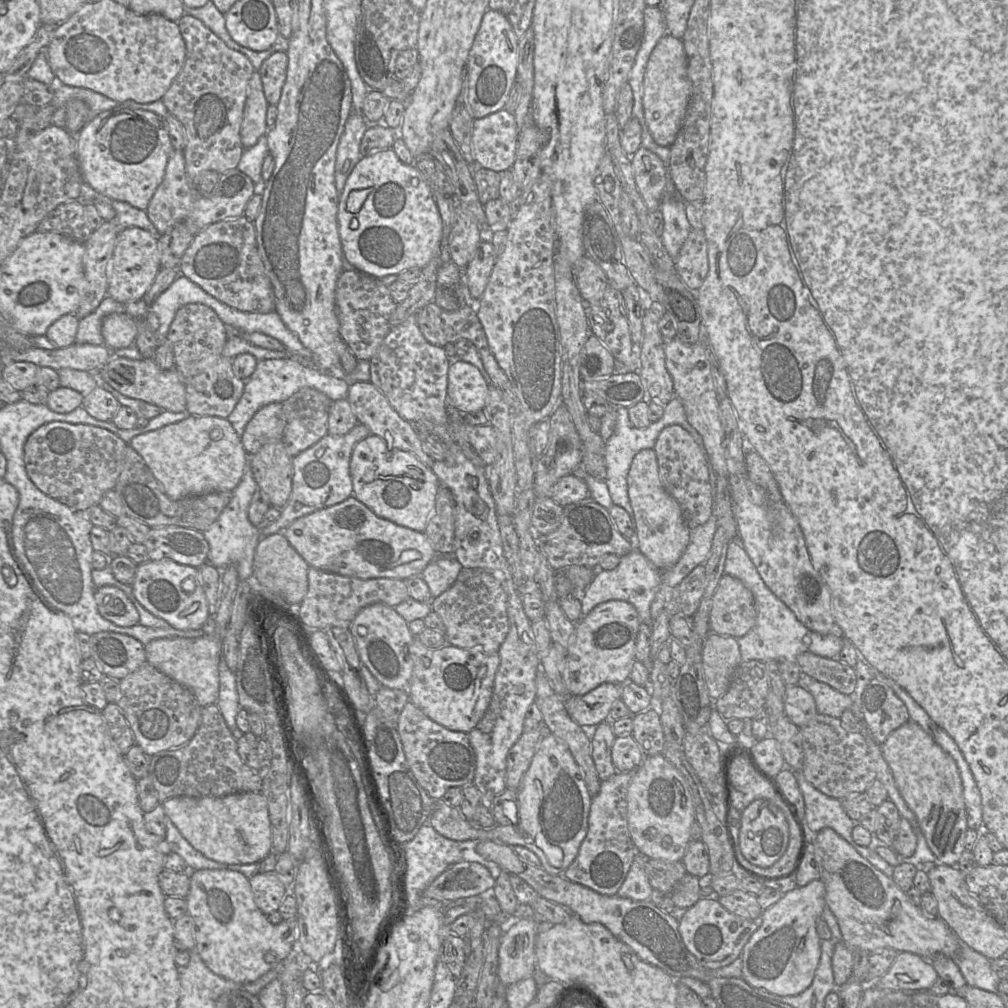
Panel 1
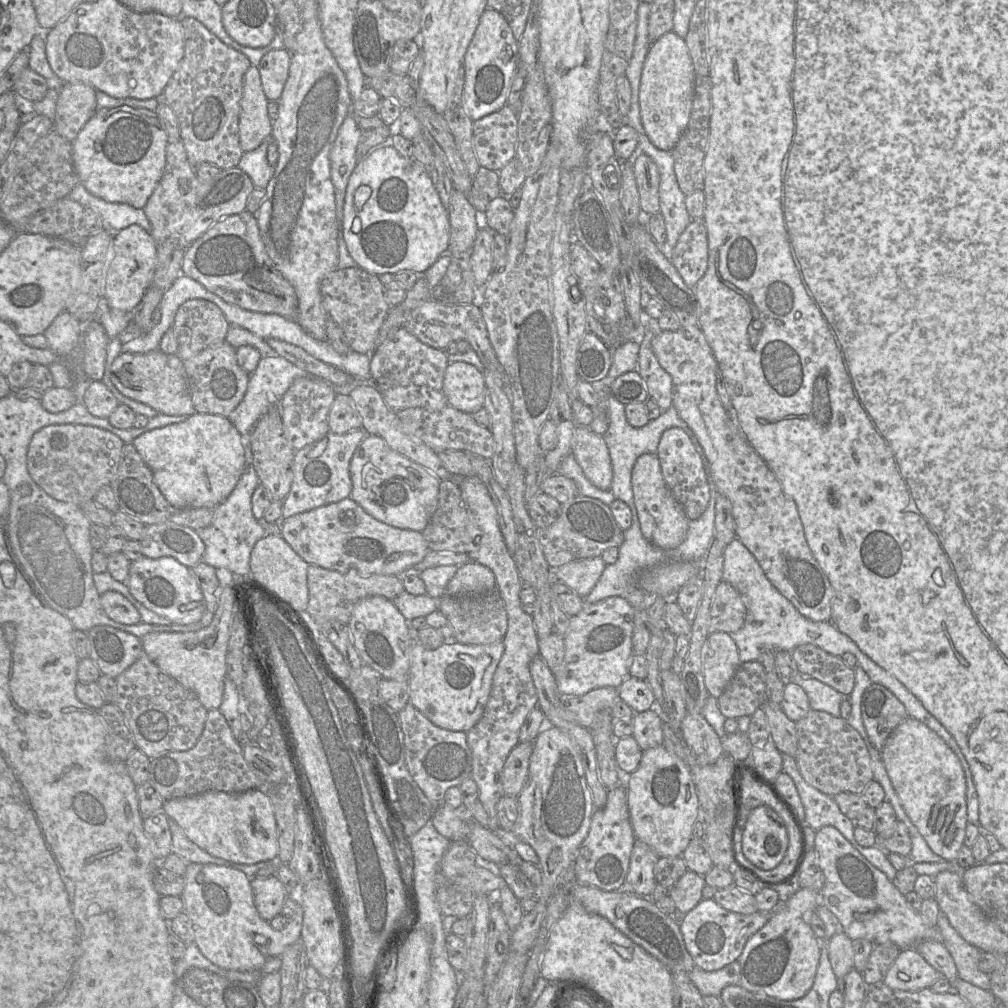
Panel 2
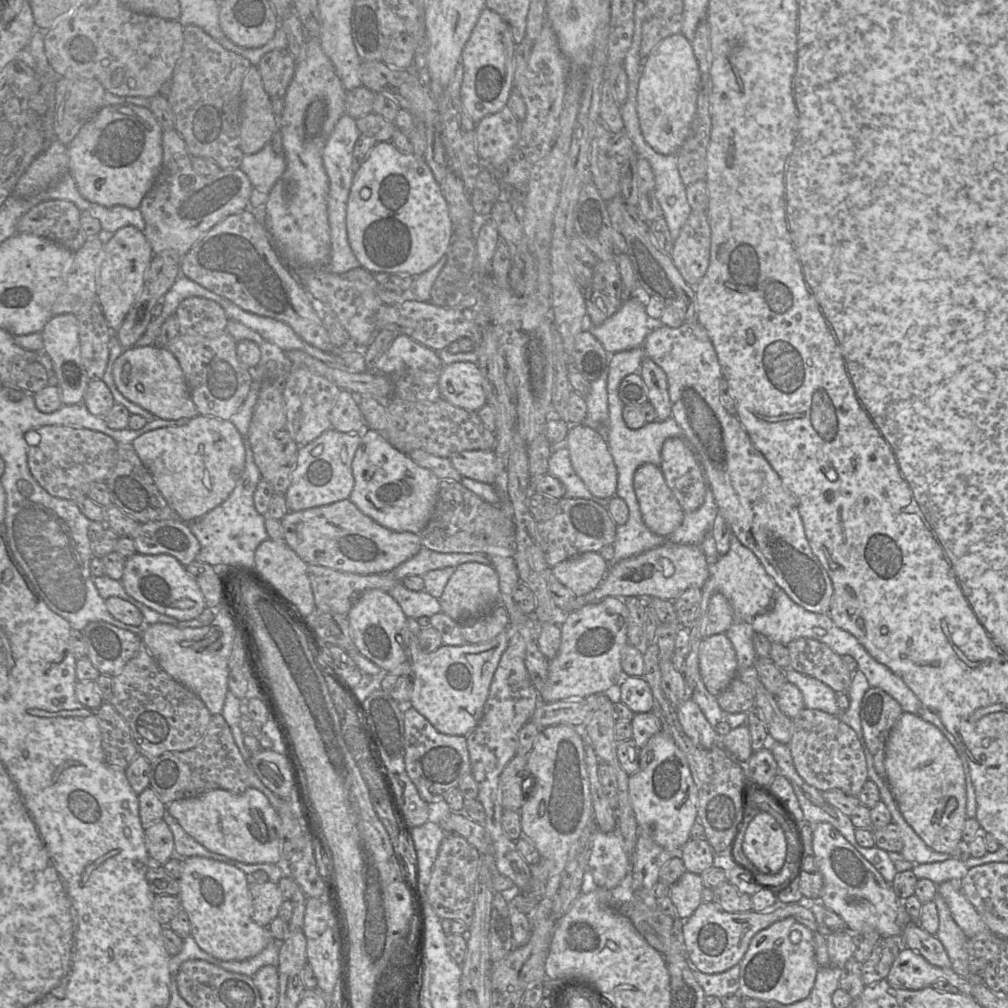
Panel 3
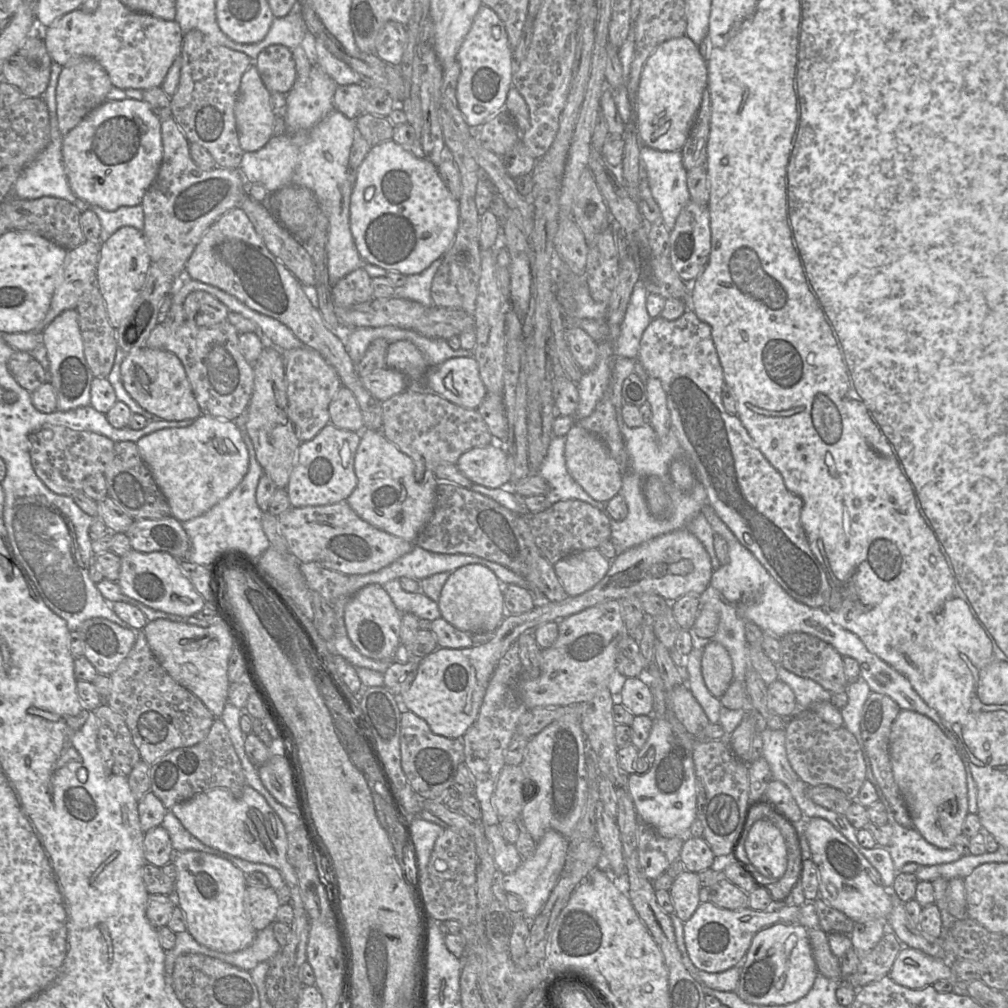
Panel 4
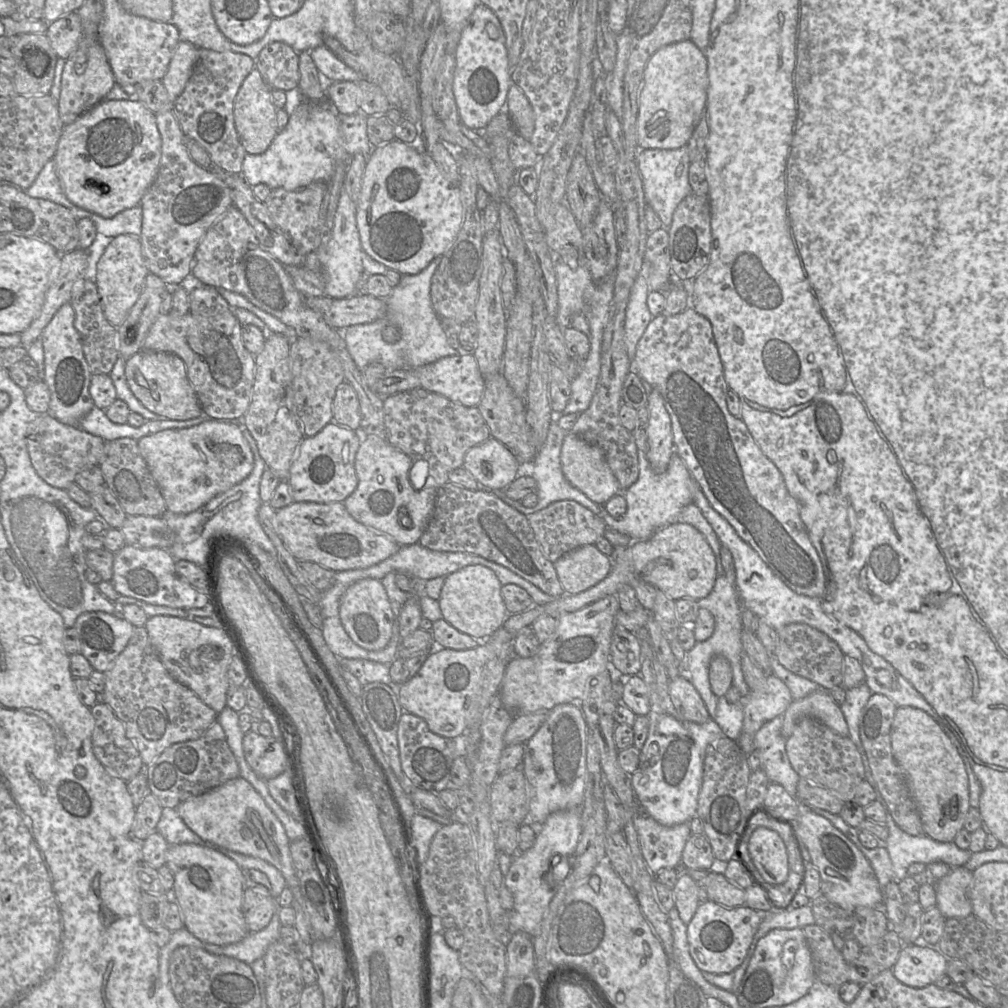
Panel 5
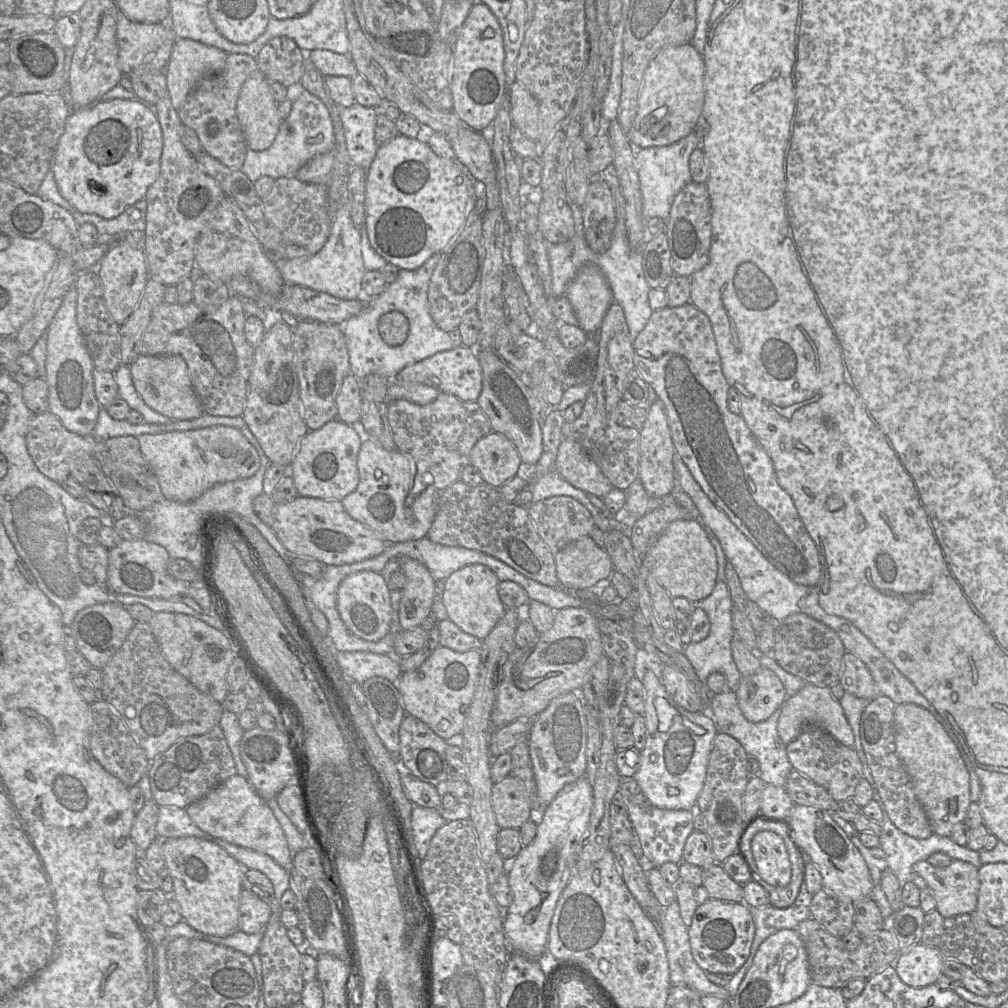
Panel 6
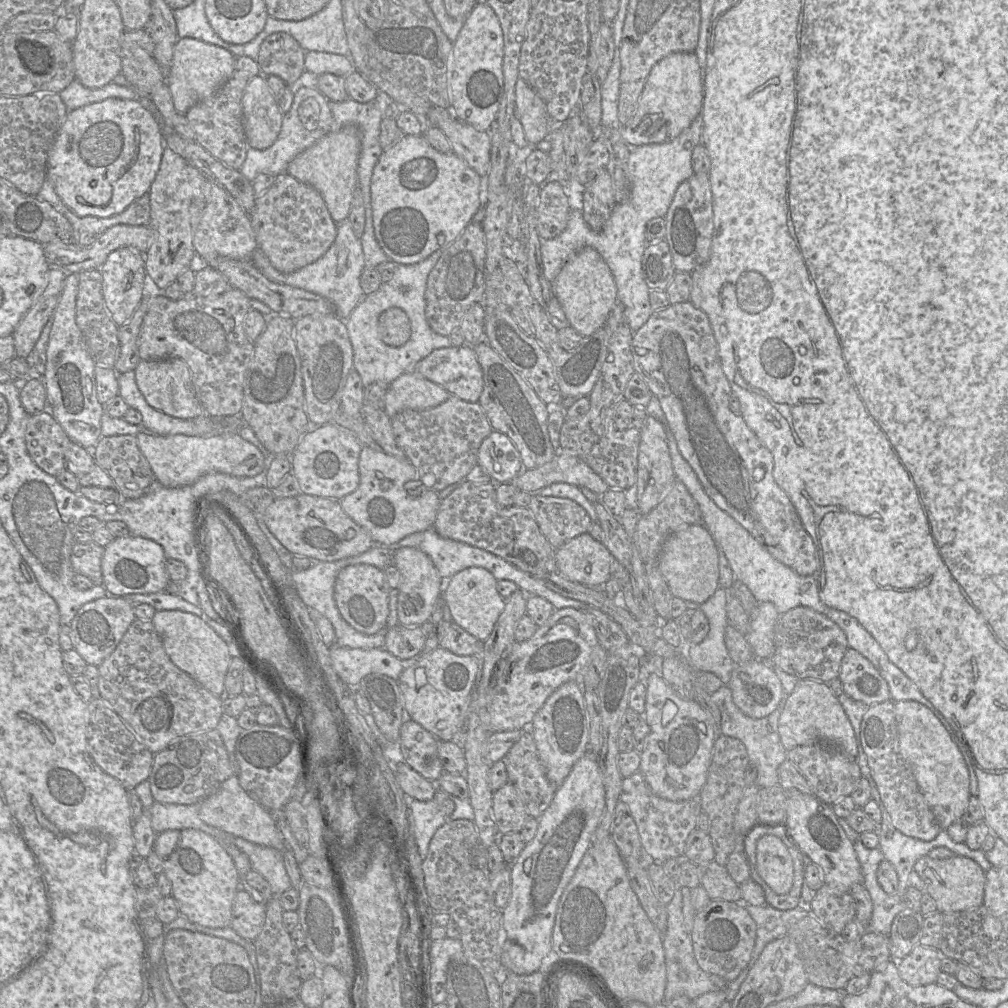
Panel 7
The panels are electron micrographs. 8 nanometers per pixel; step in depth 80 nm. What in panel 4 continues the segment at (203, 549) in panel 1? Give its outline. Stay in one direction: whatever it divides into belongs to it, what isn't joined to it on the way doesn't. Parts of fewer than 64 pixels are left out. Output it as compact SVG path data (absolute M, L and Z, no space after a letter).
M174 517L134 520L125 534L132 549L142 553L166 552L179 561L187 561L191 550L182 523Z

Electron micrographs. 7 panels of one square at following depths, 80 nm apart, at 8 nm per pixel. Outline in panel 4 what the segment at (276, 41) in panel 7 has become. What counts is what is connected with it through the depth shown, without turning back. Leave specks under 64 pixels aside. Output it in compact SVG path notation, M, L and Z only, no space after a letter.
M280 44L263 49L254 64L267 90L287 94L293 87L297 72L292 51Z

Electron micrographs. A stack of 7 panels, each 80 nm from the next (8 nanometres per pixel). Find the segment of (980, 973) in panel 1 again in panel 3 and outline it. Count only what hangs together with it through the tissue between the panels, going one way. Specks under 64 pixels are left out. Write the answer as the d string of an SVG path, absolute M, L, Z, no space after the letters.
M937 893L933 900L936 904L939 926L936 937L942 943L951 961L951 968L959 976L972 983L983 983L982 977L972 975L968 969L970 956L966 950L966 943L969 938L954 921L950 909L942 896Z

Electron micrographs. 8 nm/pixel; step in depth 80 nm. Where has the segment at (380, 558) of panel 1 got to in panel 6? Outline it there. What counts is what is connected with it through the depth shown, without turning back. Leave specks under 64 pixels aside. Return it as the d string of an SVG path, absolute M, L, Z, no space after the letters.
M299 495L290 502L275 505L271 529L281 544L292 555L309 556L327 565L359 562L381 554L387 544L394 544L383 541L373 530L351 518L345 511L341 501L323 500Z

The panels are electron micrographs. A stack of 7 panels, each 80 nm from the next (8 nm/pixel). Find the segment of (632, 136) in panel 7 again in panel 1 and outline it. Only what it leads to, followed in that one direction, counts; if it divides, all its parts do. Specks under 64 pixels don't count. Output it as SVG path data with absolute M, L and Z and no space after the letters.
M666 33L656 44L646 65L643 90L645 121L654 141L671 147L683 125L691 85L687 75L687 57L681 39Z

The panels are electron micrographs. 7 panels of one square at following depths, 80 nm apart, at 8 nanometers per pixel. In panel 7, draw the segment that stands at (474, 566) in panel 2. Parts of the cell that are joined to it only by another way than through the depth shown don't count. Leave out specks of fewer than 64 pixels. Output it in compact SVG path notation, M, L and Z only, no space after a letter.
M481 567L466 568L445 582L441 598L448 606L452 620L466 632L481 641L485 641L505 607L505 600L496 589L497 580Z

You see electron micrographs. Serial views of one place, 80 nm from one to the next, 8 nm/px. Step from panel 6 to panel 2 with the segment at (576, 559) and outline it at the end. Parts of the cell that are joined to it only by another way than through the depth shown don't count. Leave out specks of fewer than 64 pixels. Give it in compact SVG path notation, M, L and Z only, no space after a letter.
M601 557L572 561L553 570L554 577L580 597L586 597L599 580L606 564Z

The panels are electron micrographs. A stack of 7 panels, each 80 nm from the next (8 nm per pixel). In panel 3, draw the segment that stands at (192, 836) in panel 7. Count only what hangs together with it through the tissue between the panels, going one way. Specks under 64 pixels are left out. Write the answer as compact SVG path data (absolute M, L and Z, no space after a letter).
M182 858L177 897L189 918L191 936L203 951L221 961L249 959L274 940L268 927L258 925L252 918L253 904L246 875L235 866L214 859Z

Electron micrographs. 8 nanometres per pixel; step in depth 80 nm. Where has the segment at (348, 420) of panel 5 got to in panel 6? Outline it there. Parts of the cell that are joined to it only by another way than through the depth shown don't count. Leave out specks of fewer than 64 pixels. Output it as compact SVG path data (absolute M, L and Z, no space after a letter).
M349 373L336 398L337 418L346 424L354 424L361 418L361 382Z

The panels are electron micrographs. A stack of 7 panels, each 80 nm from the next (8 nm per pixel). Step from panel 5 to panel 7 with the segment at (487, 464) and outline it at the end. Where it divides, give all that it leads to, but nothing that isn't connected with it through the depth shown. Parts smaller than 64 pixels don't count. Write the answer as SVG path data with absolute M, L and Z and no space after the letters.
M496 430L482 441L477 465L495 484L510 483L524 468L514 443L508 436Z

